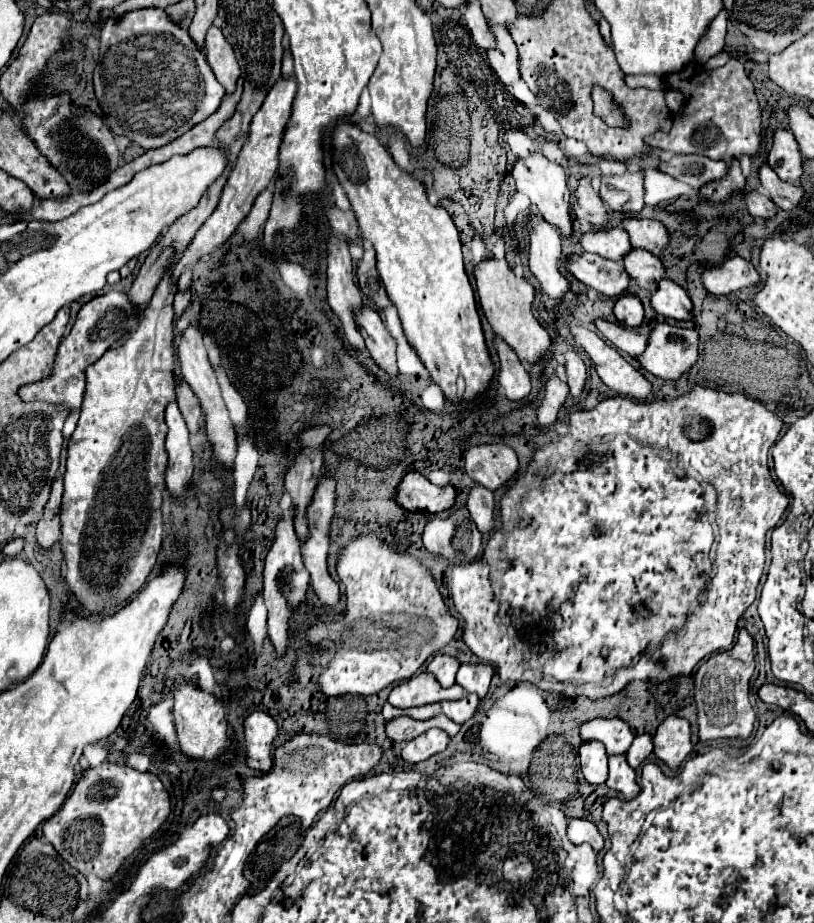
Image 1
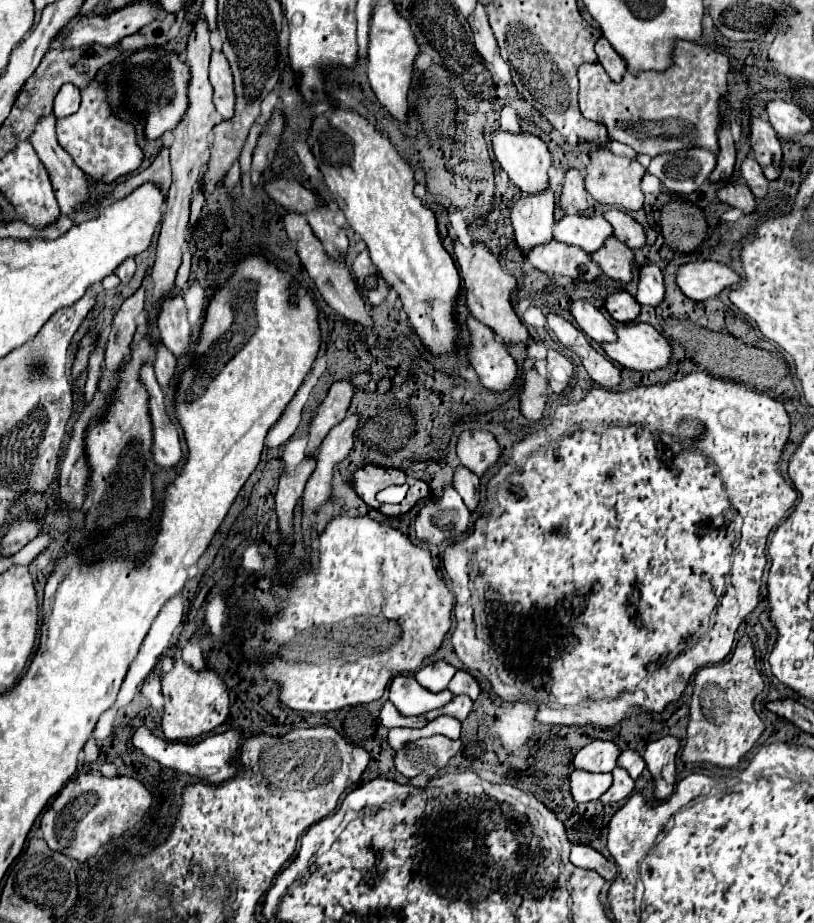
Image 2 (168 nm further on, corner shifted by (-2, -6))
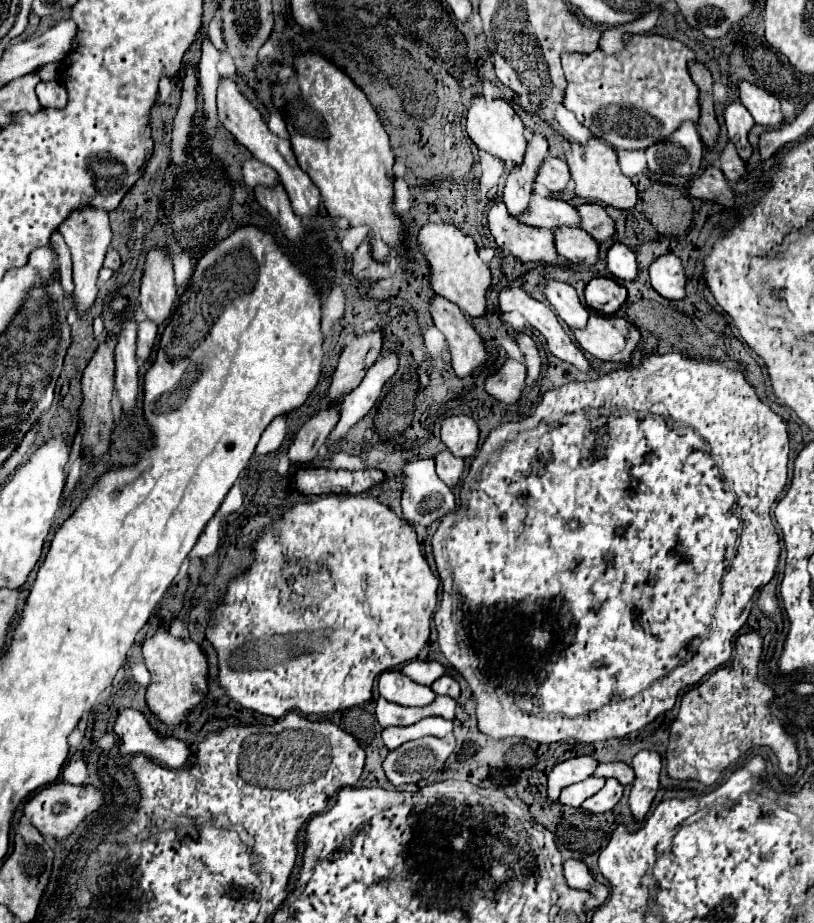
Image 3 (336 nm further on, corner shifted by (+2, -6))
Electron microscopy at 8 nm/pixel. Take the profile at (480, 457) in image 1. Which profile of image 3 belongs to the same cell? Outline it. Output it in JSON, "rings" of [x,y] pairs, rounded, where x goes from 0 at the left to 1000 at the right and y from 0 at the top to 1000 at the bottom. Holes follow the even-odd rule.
{"rings":[[[553,451],[543,457],[543,479],[558,494],[582,494],[587,488],[587,477],[590,466],[585,457],[575,451]]]}

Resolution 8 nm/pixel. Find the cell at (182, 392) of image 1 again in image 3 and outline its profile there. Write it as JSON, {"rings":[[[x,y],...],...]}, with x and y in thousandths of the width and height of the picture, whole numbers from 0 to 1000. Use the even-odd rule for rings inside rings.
{"rings":[[[172,347],[172,351],[170,351],[170,381],[167,381],[172,392],[182,392],[187,377],[192,373],[192,366],[194,366],[192,351],[187,351],[187,347]]]}

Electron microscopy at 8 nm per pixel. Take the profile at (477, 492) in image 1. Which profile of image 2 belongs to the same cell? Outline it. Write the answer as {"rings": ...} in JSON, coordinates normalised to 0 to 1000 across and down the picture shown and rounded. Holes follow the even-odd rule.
{"rings":[[[563,505],[558,509],[558,520],[555,520],[560,533],[568,537],[570,546],[577,550],[577,553],[585,553],[587,544],[590,544],[590,537],[587,537],[587,527],[590,527],[590,520],[582,511],[577,511],[572,505]]]}

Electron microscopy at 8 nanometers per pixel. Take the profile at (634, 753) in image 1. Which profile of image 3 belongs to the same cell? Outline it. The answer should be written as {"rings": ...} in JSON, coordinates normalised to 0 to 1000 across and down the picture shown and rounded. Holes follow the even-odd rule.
{"rings":[[[744,826],[744,828],[735,828],[730,841],[757,843],[769,852],[769,849],[774,849],[779,845],[779,832],[767,828],[767,826]]]}

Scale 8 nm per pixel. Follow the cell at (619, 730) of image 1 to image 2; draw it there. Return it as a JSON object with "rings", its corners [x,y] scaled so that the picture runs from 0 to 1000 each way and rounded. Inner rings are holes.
{"rings":[[[730,802],[705,819],[703,830],[708,834],[720,834],[720,836],[752,836],[759,819],[762,810],[754,804]]]}

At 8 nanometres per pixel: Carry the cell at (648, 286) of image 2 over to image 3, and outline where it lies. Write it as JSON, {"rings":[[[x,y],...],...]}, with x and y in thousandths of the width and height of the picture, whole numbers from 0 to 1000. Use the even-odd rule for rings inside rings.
{"rings":[[[754,264],[747,271],[744,277],[747,284],[747,293],[762,301],[762,303],[771,303],[779,306],[784,301],[784,284],[781,284],[781,273],[769,269],[767,264]]]}

